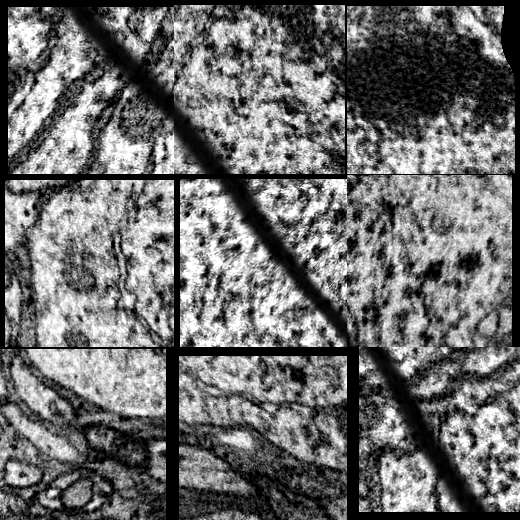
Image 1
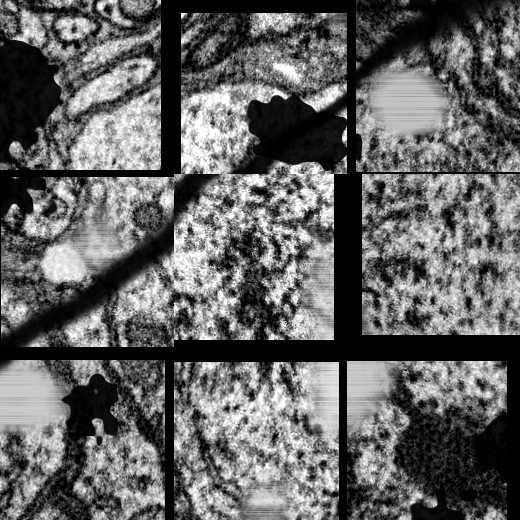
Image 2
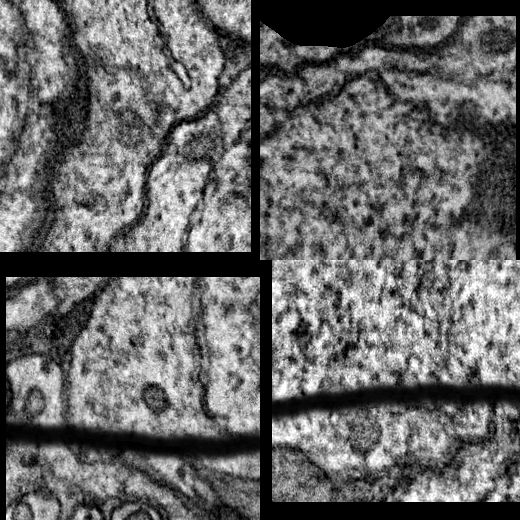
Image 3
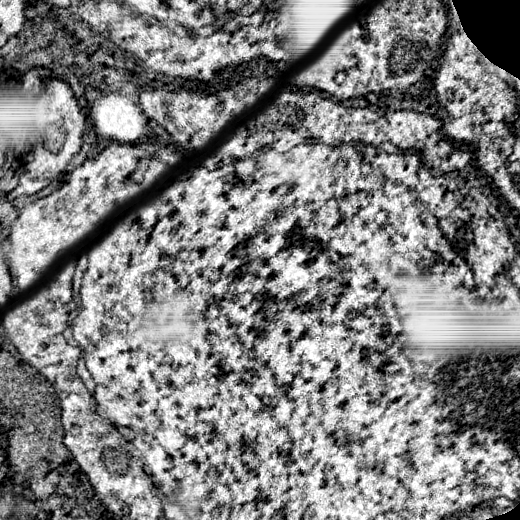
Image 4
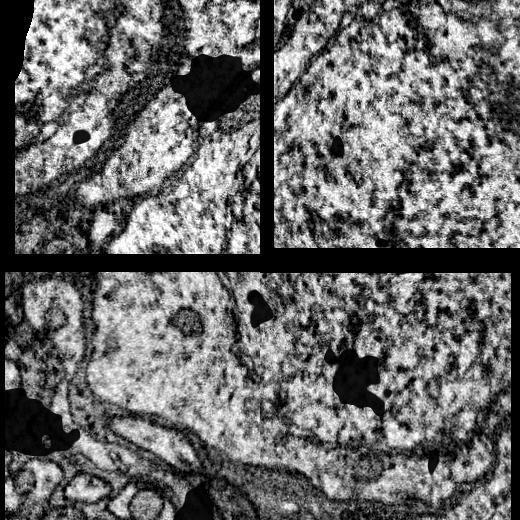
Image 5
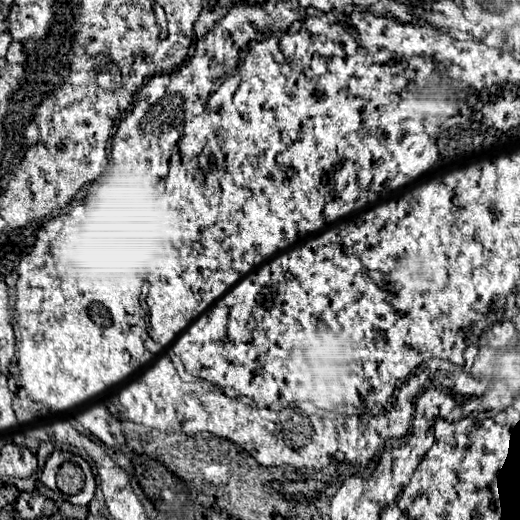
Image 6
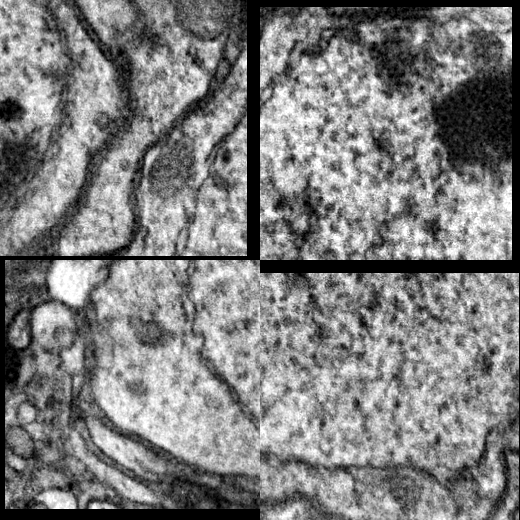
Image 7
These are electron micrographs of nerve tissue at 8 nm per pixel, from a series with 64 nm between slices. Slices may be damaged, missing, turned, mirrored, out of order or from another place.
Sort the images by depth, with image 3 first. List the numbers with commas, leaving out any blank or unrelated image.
3, 6, 5, 4, 2, 7, 1

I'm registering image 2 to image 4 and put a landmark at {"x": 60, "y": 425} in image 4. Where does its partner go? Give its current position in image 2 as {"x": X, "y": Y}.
{"x": 336, "y": 81}

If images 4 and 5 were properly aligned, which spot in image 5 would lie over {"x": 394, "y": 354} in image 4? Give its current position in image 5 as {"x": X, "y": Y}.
{"x": 488, "y": 172}

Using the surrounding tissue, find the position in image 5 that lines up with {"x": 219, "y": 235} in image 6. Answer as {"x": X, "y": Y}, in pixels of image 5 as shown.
{"x": 302, "y": 215}

